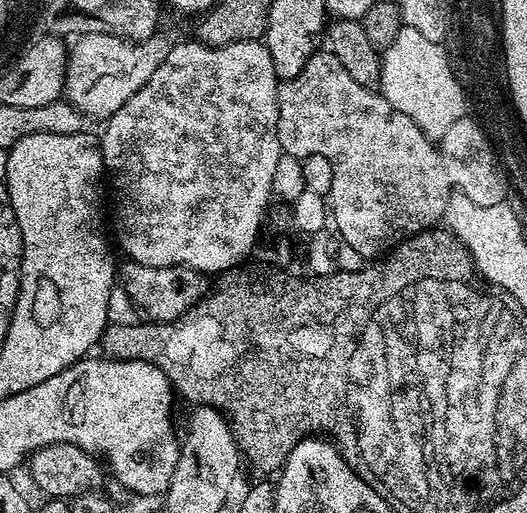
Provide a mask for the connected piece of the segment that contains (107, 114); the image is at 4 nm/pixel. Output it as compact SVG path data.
M85 32L79 37L76 45L71 45L68 54L68 68L64 72L64 96L85 118L107 122L146 82L150 74L166 62L173 41L163 34L157 34L142 41L123 40L110 34Z

